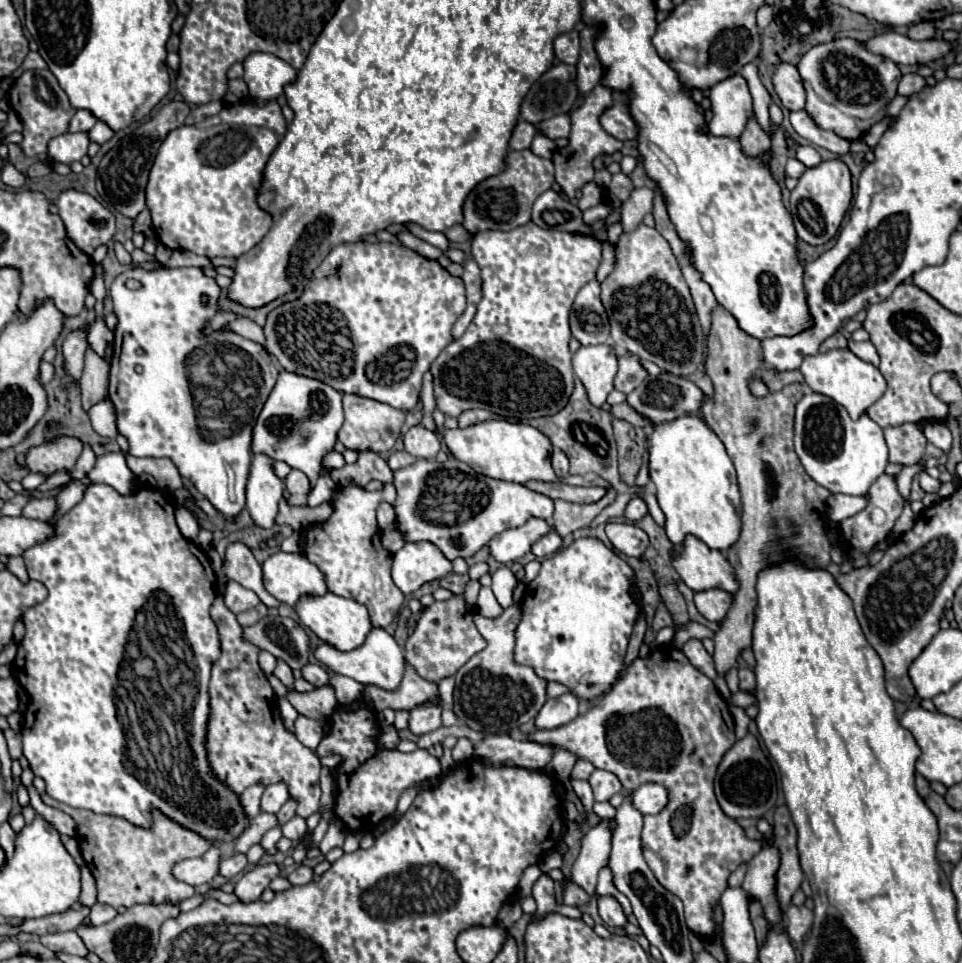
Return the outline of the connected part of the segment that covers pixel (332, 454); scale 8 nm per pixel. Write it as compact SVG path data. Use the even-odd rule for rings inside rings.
M330 450L330 452L324 456L324 460L322 460L322 468L324 468L326 472L336 470L336 468L342 468L342 466L344 466L344 456L342 456L338 450Z

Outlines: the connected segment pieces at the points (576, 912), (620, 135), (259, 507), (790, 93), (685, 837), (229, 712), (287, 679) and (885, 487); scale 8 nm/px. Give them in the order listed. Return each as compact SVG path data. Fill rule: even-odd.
M542 874L534 888L532 888L532 896L538 904L538 914L548 914L548 912L562 913L563 916L570 918L582 918L582 912L574 906L566 906L559 904L554 898L554 880L548 874Z
M618 90L612 92L612 106L600 114L600 124L610 136L622 142L638 138L638 124L630 114L628 92L618 92Z
M254 454L250 478L246 484L246 508L254 524L270 528L278 514L278 502L286 490L282 478L274 474L274 460L266 454Z
M780 64L772 80L782 104L788 110L802 110L806 106L806 90L794 64Z
M664 644L662 650L646 658L636 658L630 666L626 666L620 680L612 686L612 690L602 694L590 706L582 708L582 712L570 724L556 730L532 732L526 736L526 740L568 750L576 758L592 762L594 768L616 774L626 792L646 782L660 784L668 790L668 804L658 814L644 816L642 826L644 860L658 878L658 882L682 900L688 928L700 934L714 932L712 906L724 892L728 876L742 862L748 862L752 856L756 856L756 852L760 852L762 848L760 840L750 840L744 834L744 830L736 824L736 820L728 818L722 812L714 796L712 784L716 768L726 750L736 742L734 718L730 714L730 706L720 696L714 682L700 670L696 670L680 648L676 648L674 644Z
M216 596L210 616L218 628L222 650L220 658L212 664L212 678L208 686L210 718L206 726L206 752L210 772L236 794L252 784L270 786L284 782L290 796L298 802L296 814L306 818L318 810L320 760L286 730L280 718L278 698L258 666L260 648L242 640L242 626L222 604L222 596Z
M276 660L276 668L274 668L274 676L276 678L280 678L290 690L292 690L292 682L294 682L294 678L292 678L292 668L284 662L284 660Z
M882 474L872 486L870 490L866 492L866 498L868 498L868 506L864 510L860 510L858 514L850 516L850 518L844 518L840 522L840 528L842 528L842 536L846 540L846 544L850 544L852 548L858 548L862 552L870 552L880 540L888 538L894 522L898 520L902 508L904 508L904 498L902 494L898 492L898 484L896 484L896 476L890 476L890 474Z

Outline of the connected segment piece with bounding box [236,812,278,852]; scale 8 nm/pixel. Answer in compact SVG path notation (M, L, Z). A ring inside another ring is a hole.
M266 812L258 814L254 820L250 820L250 826L238 836L236 852L248 852L248 848L258 844L260 838L264 836L264 832L274 826L278 826L278 820L274 814L266 814Z

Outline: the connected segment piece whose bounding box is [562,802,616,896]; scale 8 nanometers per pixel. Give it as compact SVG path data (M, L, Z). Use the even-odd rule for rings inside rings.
M594 802L594 812L602 818L602 822L596 828L590 828L586 832L586 836L582 838L580 856L572 864L570 876L562 880L562 886L570 880L590 896L594 896L594 892L596 892L598 870L610 858L610 836L612 834L608 828L608 820L614 818L616 810L608 802Z

